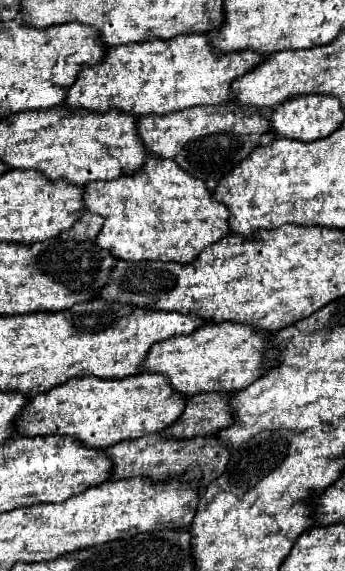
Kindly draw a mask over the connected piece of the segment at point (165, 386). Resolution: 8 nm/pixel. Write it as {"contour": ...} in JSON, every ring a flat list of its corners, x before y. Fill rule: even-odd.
{"contour":[[140,372,128,378,96,378,84,376,68,380,42,392,26,402,18,420,16,432,22,436,60,434,78,438,86,446,108,448,120,440,140,438,160,432,170,426,184,410,184,396,170,388,166,376]]}

